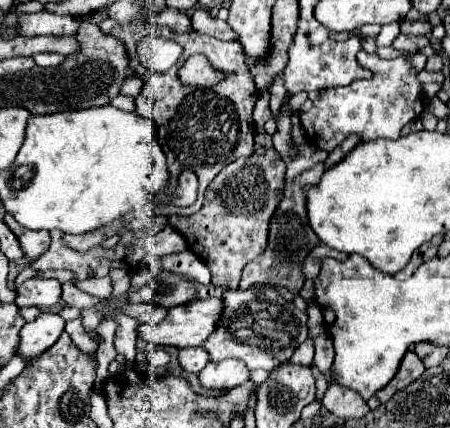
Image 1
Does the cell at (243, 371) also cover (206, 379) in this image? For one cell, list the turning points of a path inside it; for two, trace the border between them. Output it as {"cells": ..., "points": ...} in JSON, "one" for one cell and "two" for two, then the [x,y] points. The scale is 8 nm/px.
{"cells":"one","points":[[225,373]]}

